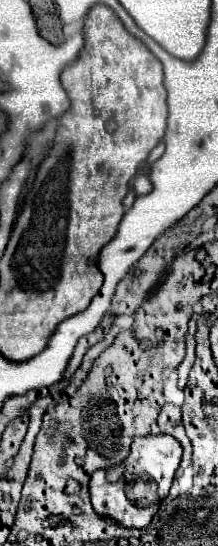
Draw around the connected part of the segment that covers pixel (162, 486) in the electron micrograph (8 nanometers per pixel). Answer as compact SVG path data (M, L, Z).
M157 434L145 438L133 438L131 452L123 460L123 474L117 482L109 482L109 470L97 470L89 480L91 504L99 516L111 518L125 528L145 528L149 526L153 514L159 508L159 502L169 494L173 476L181 462L181 444L173 436Z

